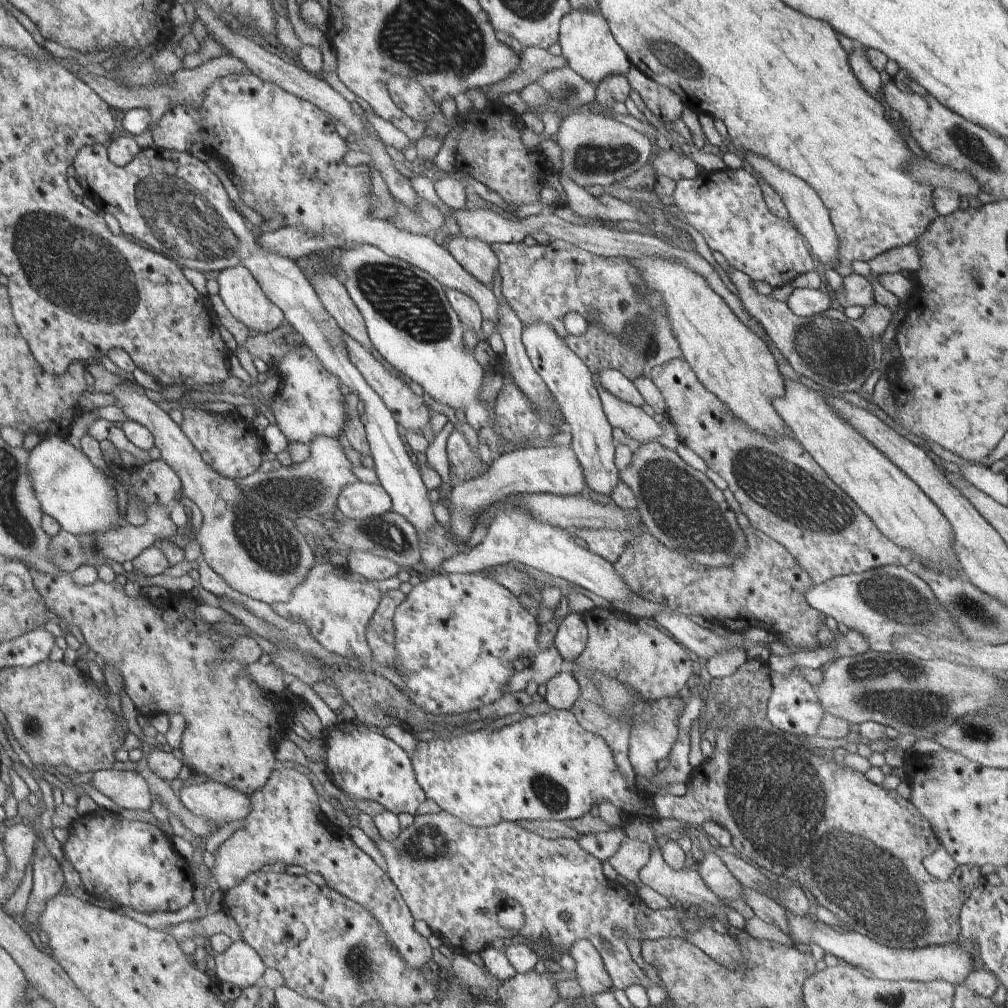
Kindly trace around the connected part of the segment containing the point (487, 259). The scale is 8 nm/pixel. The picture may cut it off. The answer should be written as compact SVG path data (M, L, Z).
M462 234L452 235L446 240L446 248L452 256L484 286L493 287L494 278L498 276L499 257L491 245L476 237L465 237Z

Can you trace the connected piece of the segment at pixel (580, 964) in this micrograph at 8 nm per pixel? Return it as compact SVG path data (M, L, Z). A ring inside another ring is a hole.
M577 940L568 952L576 962L576 980L583 996L590 999L597 993L615 990L600 953L589 940Z

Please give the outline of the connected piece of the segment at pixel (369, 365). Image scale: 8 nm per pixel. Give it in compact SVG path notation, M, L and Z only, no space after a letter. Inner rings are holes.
M346 334L346 346L349 352L350 359L363 376L367 379L367 383L375 389L376 394L386 403L386 406L391 409L395 415L395 419L400 426L404 426L408 431L420 431L429 434L429 417L433 414L432 410L426 405L425 399L422 399L414 394L408 387L408 384L402 382L400 378L392 376L372 353L363 344L354 340L350 335Z

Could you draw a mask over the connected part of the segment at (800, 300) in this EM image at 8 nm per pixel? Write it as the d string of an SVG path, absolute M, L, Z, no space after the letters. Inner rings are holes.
M823 288L794 289L788 296L786 304L798 316L813 317L831 313L830 296Z

